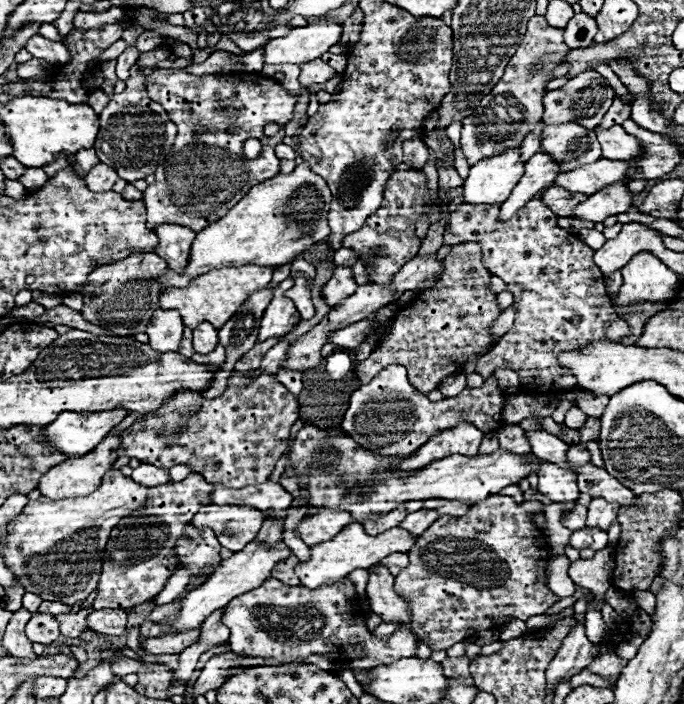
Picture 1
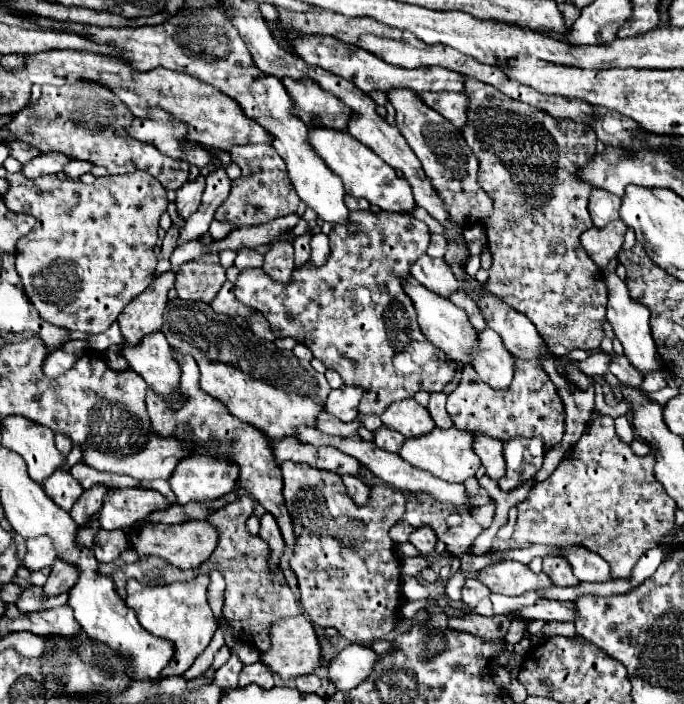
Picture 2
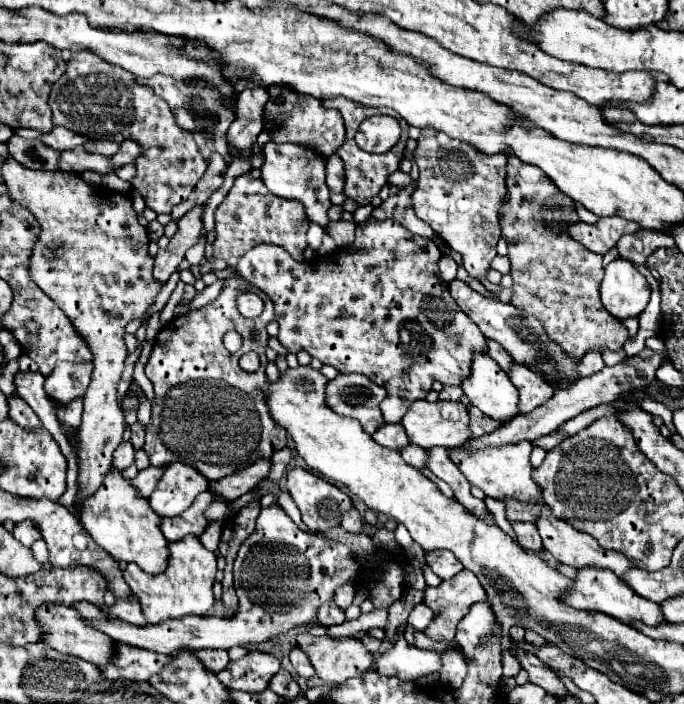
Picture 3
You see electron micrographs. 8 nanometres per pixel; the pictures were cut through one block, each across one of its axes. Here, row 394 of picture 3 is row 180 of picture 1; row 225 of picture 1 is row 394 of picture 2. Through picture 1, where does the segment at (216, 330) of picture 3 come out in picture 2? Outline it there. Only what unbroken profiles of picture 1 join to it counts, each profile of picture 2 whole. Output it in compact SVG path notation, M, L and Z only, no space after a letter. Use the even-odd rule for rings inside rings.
M174 352L174 360L178 360L178 366L182 370L180 392L182 392L182 396L186 396L186 400L182 402L182 408L170 408L170 404L166 404L166 400L162 400L162 396L158 396L154 390L150 390L150 394L146 396L146 408L148 408L148 416L150 416L150 432L164 436L164 438L174 436L178 440L192 442L194 446L202 446L204 442L216 440L220 444L220 452L210 452L210 454L216 458L226 458L240 466L240 476L236 480L234 490L246 490L270 514L274 514L274 518L280 526L280 532L284 536L284 542L289 547L280 560L280 568L289 588L299 600L297 578L289 564L296 544L293 520L290 520L290 514L286 512L286 502L282 500L282 470L278 464L274 464L274 454L270 452L268 436L264 432L258 432L258 428L240 422L236 416L230 416L230 412L226 412L226 408L220 400L214 400L212 396L206 396L206 392L202 392L202 388L198 384L198 366L194 364L192 356L182 356L182 354Z

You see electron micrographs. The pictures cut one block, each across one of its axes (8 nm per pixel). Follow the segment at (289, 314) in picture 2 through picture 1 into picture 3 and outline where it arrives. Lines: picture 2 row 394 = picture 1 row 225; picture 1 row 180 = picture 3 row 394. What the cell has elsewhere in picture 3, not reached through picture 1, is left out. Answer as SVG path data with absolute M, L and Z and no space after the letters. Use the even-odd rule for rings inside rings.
M372 216L360 224L356 224L356 240L350 246L344 248L336 248L332 254L328 256L318 256L314 260L304 260L298 262L294 260L284 248L278 246L270 246L270 244L258 244L254 246L250 252L246 252L238 264L236 264L236 272L246 278L252 286L260 288L262 292L266 292L270 296L270 300L274 302L274 310L276 310L276 322L280 326L278 332L278 340L280 344L288 350L288 352L298 352L298 350L306 350L312 358L318 358L322 364L330 364L334 366L338 372L342 374L364 374L370 376L370 380L374 380L376 384L384 386L388 396L382 402L382 416L384 416L384 424L398 424L404 416L404 412L408 410L408 406L418 400L418 398L426 398L428 390L432 388L432 382L438 380L444 386L460 386L462 378L466 378L470 374L470 360L474 356L474 352L486 352L486 338L484 334L478 330L478 326L466 318L466 314L458 308L458 304L454 304L450 292L448 292L448 284L437 274L438 261L442 256L442 252L432 240L426 240L422 236L410 236L410 232L406 232L406 228L402 228L398 222L394 220L374 220Z

